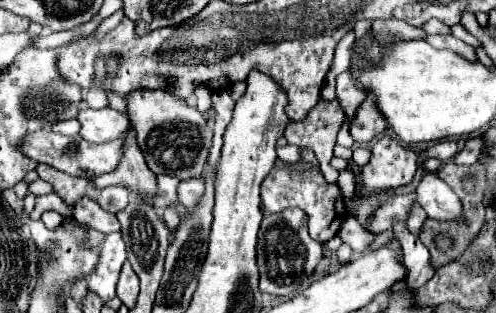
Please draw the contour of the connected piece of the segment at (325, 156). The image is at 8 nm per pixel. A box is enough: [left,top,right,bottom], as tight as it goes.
[285,100,345,184]

